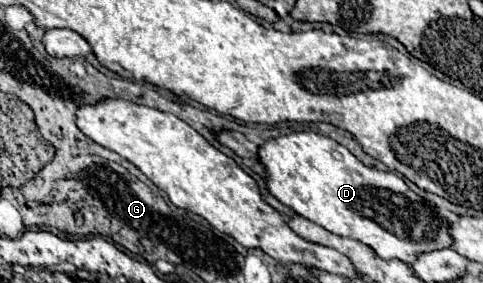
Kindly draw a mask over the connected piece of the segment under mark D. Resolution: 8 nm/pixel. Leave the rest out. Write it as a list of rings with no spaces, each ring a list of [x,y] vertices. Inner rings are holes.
[[[293,132],[267,140],[259,150],[259,162],[269,174],[267,188],[277,200],[333,234],[371,246],[385,260],[399,258],[413,264],[421,252],[451,248],[453,244],[449,220],[443,222],[401,176],[365,166],[345,146],[327,136]]]

